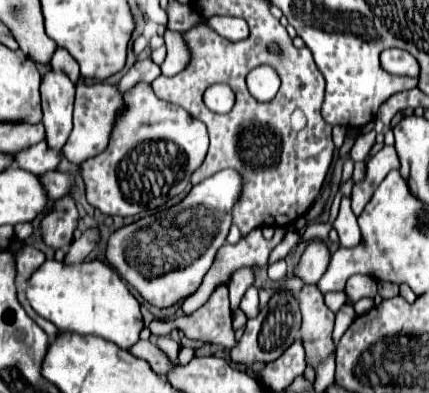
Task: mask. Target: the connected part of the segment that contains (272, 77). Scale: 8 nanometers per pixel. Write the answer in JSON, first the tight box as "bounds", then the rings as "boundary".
{"bounds":[247,66,279,100],"boundary":[[[257,66],[247,74],[247,88],[257,100],[271,100],[279,90],[279,76],[271,66]]]}

